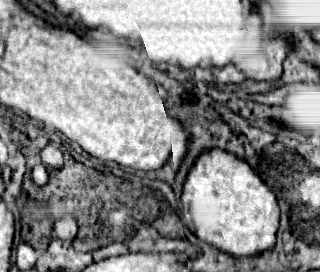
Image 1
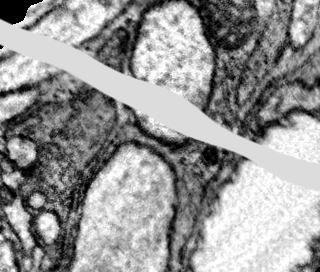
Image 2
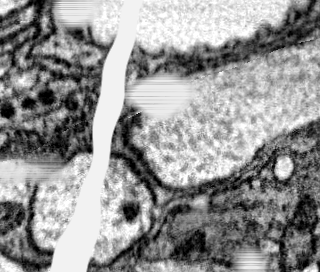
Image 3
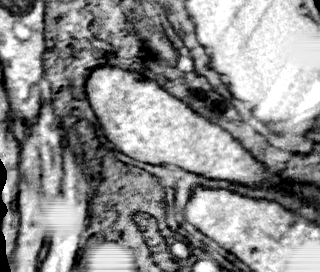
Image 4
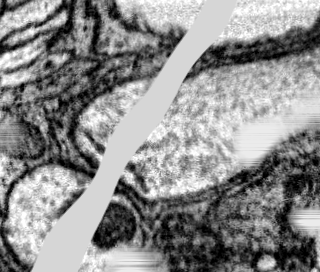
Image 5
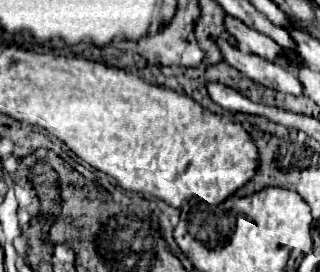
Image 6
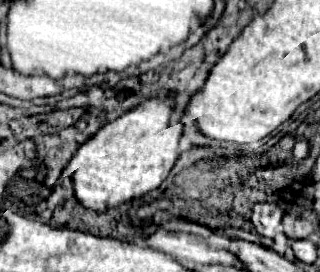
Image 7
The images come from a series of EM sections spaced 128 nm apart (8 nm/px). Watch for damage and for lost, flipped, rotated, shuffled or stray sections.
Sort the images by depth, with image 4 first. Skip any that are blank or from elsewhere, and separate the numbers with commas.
4, 7, 2, 1, 3, 5, 6

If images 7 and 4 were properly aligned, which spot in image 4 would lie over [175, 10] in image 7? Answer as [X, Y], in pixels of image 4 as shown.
[293, 124]

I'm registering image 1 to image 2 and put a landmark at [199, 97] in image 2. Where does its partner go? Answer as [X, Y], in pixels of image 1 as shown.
[201, 140]

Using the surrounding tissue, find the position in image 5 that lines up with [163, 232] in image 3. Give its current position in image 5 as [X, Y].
[157, 238]

